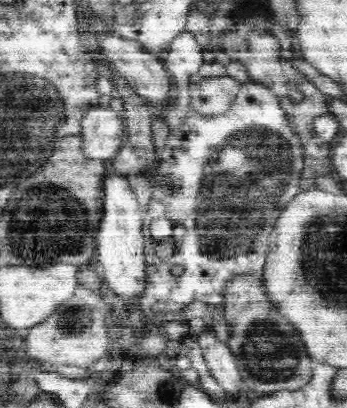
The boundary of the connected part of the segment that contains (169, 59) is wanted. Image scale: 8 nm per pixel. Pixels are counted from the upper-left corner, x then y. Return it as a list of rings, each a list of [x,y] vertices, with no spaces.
[[[184,27],[168,44],[162,59],[168,74],[174,77],[177,87],[189,85],[190,77],[197,73],[204,63],[203,48],[187,27]]]

